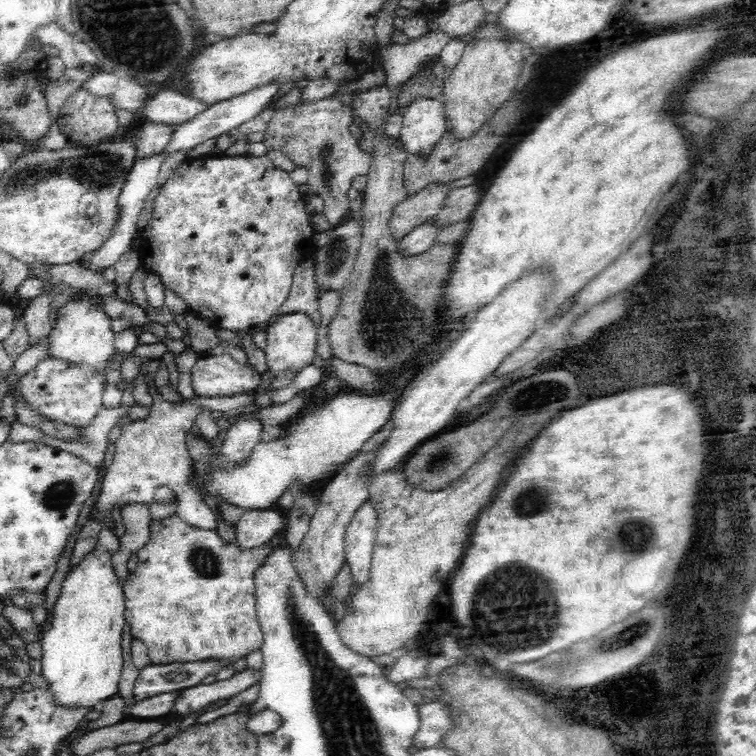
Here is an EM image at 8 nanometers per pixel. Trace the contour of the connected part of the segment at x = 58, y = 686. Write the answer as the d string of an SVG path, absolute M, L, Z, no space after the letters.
M102 546L96 548L97 556L86 558L84 561L80 561L76 568L66 576L61 588L61 593L54 604L53 617L50 622L51 628L48 632L45 632L44 640L41 640L41 647L44 650L44 656L42 656L42 666L39 673L50 682L50 686L45 690L49 696L51 696L51 704L55 708L93 708L100 701L108 700L119 691L119 682L123 671L122 646L120 640L122 640L122 630L124 630L124 624L126 624L125 610L126 610L126 597L123 596L123 586L119 582L116 575L114 565L112 565L112 553L104 549Z

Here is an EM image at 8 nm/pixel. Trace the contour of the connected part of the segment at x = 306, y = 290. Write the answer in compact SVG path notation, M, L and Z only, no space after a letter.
M313 257L308 258L297 266L293 274L293 281L289 297L278 310L278 317L292 313L304 313L310 316L314 324L320 324L320 305L318 290L315 289Z

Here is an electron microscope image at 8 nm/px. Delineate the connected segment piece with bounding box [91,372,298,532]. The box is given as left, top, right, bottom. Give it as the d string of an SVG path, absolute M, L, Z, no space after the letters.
M297 373L286 374L284 377L273 377L270 385L266 389L260 385L255 391L250 393L235 394L232 396L214 396L202 397L196 395L194 398L184 399L179 403L171 403L164 400L159 394L154 383L154 376L146 376L148 390L153 398L151 411L145 419L137 421L132 420L131 423L121 427L121 436L116 440L116 452L114 460L110 467L103 472L103 482L101 486L100 496L96 498L94 510L92 510L92 518L102 523L105 519L112 517L112 510L130 504L152 504L154 502L155 488L160 486L170 487L178 500L178 509L176 514L182 521L190 526L198 527L204 530L218 530L218 520L216 514L205 504L203 498L188 487L188 476L192 470L192 459L188 453L186 446L186 433L195 429L195 419L200 410L205 408L211 412L226 412L230 410L238 410L244 406L250 406L254 403L254 396L257 394L266 394L276 392L284 386L288 386Z

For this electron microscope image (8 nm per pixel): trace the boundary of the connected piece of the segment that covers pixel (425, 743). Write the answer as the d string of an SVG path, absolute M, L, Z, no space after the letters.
M430 701L421 704L418 708L420 714L420 728L412 736L412 745L419 749L439 746L439 740L451 728L451 720L447 708Z

